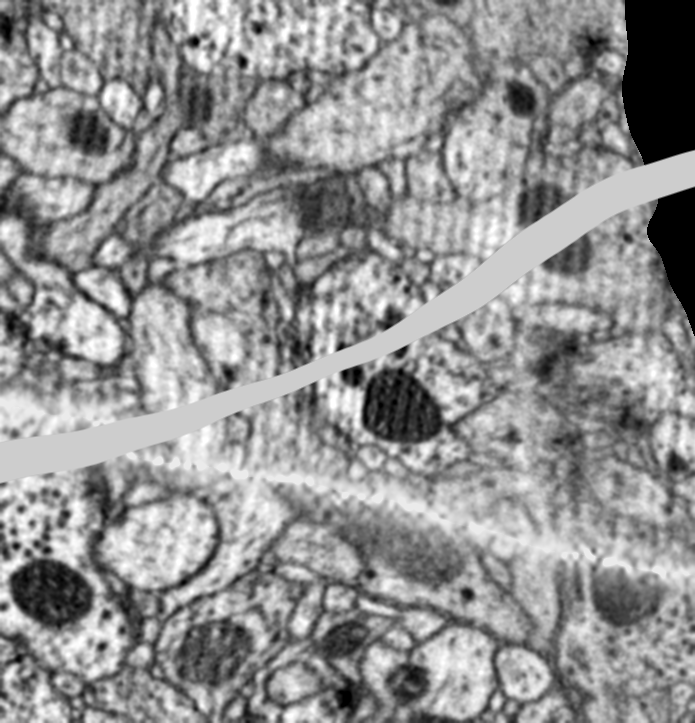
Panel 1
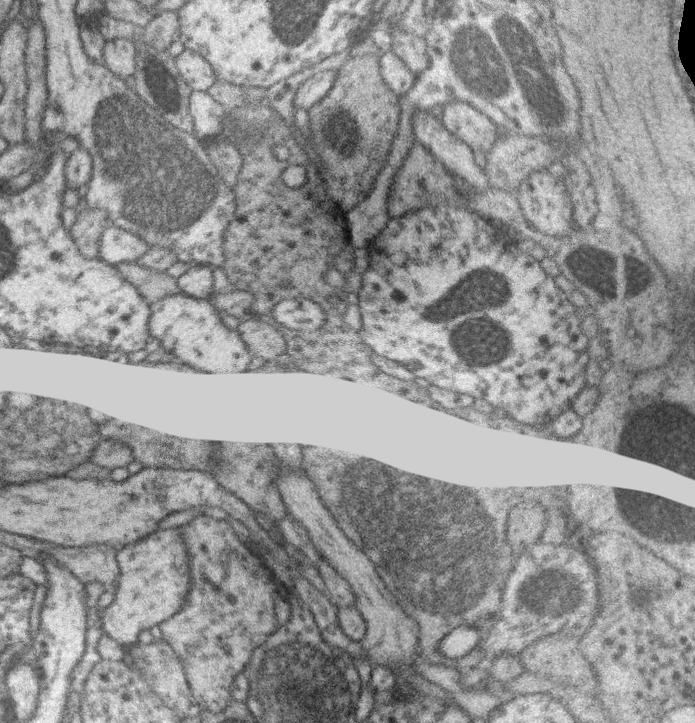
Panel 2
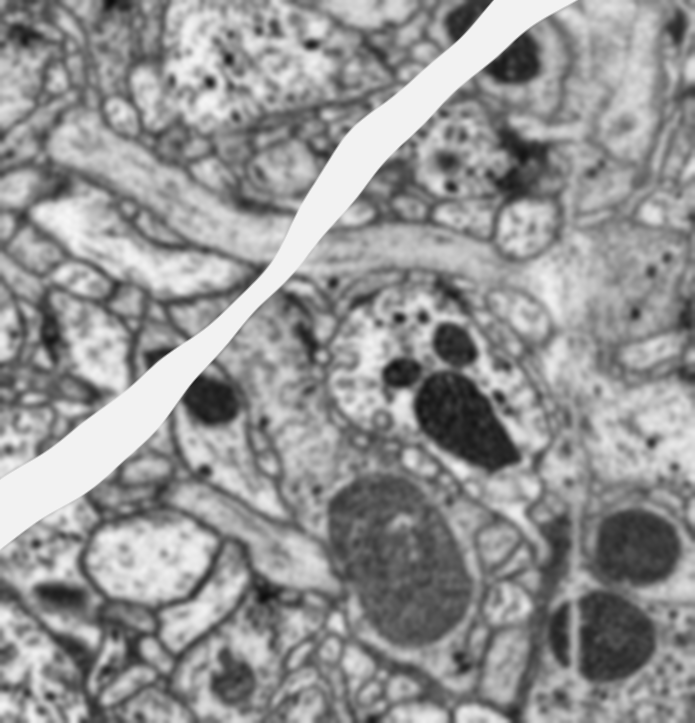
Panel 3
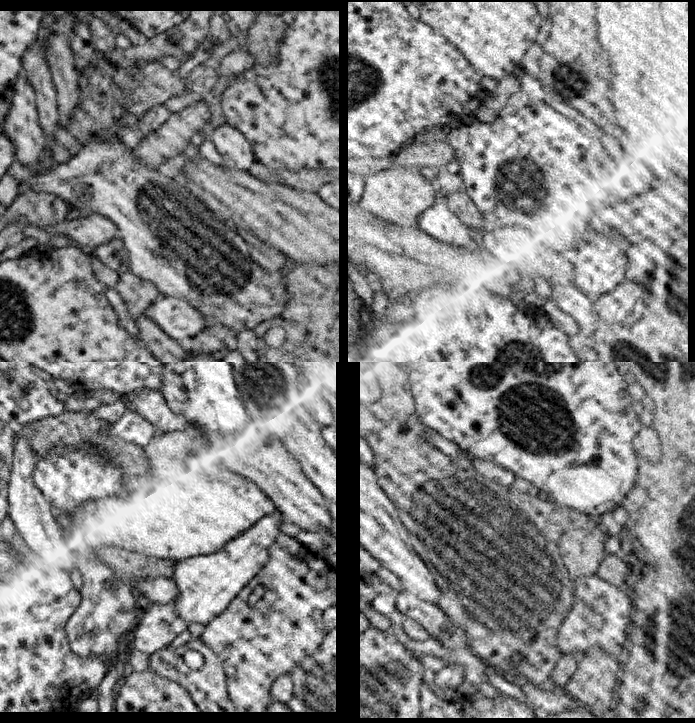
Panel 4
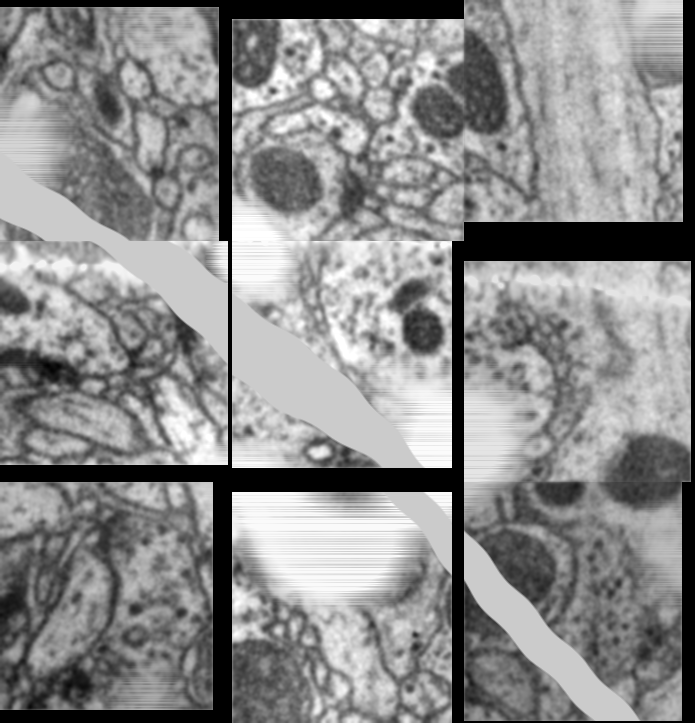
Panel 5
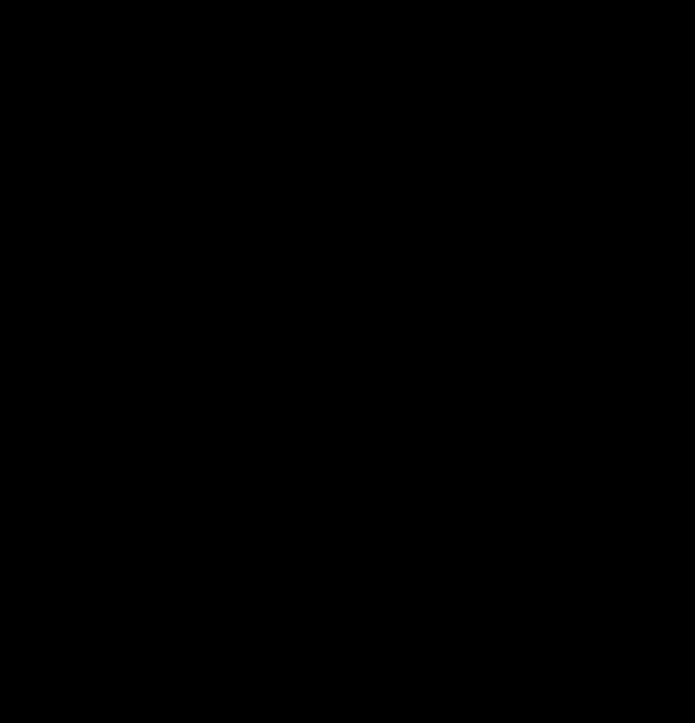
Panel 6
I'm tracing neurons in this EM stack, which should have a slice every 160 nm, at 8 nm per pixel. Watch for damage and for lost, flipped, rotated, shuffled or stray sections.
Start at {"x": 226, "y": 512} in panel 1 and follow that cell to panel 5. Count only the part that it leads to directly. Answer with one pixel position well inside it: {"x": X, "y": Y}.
{"x": 83, "y": 612}

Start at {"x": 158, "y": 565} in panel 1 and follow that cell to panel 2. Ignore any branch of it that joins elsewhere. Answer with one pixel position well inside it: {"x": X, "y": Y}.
{"x": 67, "y": 514}

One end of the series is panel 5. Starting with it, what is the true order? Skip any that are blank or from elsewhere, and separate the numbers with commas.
5, 2, 4, 3, 1

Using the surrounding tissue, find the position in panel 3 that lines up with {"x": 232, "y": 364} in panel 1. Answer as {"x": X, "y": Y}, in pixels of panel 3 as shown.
{"x": 266, "y": 395}

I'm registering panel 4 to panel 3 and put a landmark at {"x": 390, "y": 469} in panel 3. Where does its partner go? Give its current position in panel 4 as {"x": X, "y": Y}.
{"x": 470, "y": 472}

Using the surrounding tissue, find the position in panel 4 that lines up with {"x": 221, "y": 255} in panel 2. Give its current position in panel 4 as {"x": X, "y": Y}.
{"x": 251, "y": 345}

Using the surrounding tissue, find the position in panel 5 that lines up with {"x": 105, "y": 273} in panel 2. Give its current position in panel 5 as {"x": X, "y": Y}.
{"x": 64, "y": 293}

